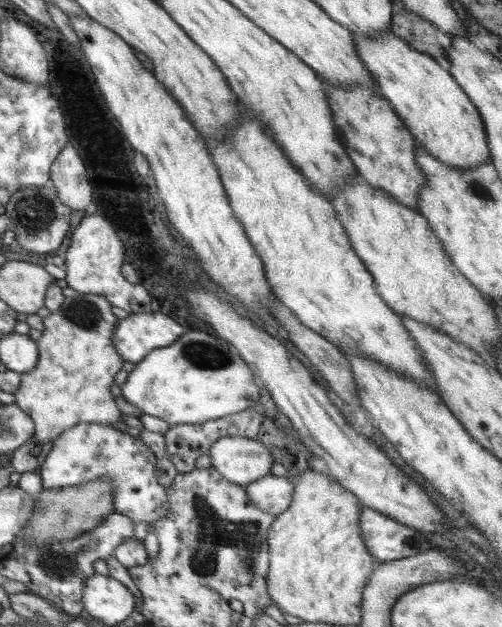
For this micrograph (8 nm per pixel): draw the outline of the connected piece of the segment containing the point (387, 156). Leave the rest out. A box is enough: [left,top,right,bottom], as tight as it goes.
[325,85,427,210]

